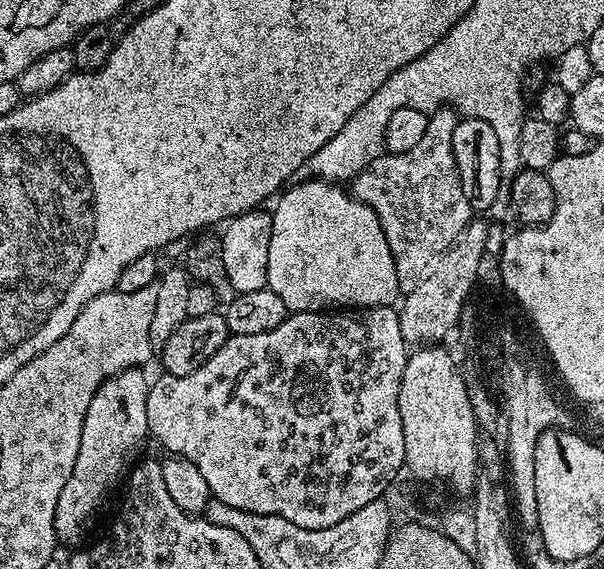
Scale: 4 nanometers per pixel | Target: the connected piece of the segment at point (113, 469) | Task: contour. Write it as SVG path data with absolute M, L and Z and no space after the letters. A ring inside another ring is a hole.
M136 368L107 378L101 384L101 388L97 388L93 400L89 400L89 412L85 412L85 428L81 428L81 448L77 448L77 464L73 464L73 472L57 500L55 536L62 545L64 542L65 545L71 546L70 548L75 548L82 543L79 541L87 534L86 522L102 508L103 501L114 492L115 485L118 482L120 485L126 479L129 467L140 457L139 449L142 448L143 441L148 441L147 388L149 378L146 378L143 373L142 369Z

